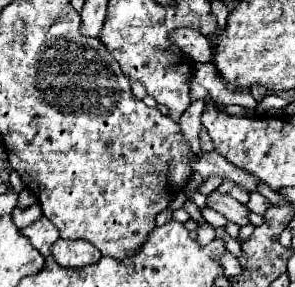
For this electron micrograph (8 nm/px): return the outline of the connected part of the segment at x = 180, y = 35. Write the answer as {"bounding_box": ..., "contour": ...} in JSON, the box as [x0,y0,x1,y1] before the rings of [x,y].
{"bounding_box":[170,29,214,63],"contour":[[[176,29],[174,35],[170,35],[174,43],[182,51],[186,51],[194,61],[198,63],[212,63],[214,61],[214,45],[198,31],[194,29]]]}

